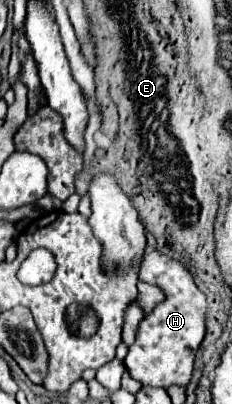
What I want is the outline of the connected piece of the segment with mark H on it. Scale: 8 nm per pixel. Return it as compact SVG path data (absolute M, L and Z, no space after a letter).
M154 254L154 260L156 264L150 264L148 256L142 266L142 278L158 286L166 298L140 322L136 342L130 346L124 364L130 370L130 376L142 384L162 388L186 386L192 378L196 350L204 338L204 316L208 312L206 296L196 288L190 272L178 260L160 254Z

